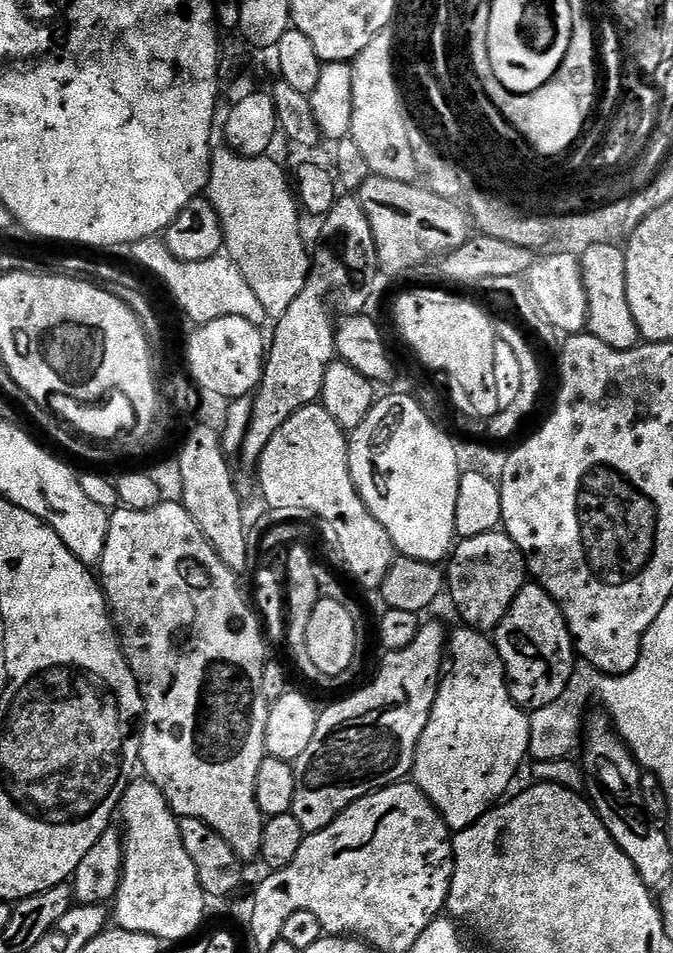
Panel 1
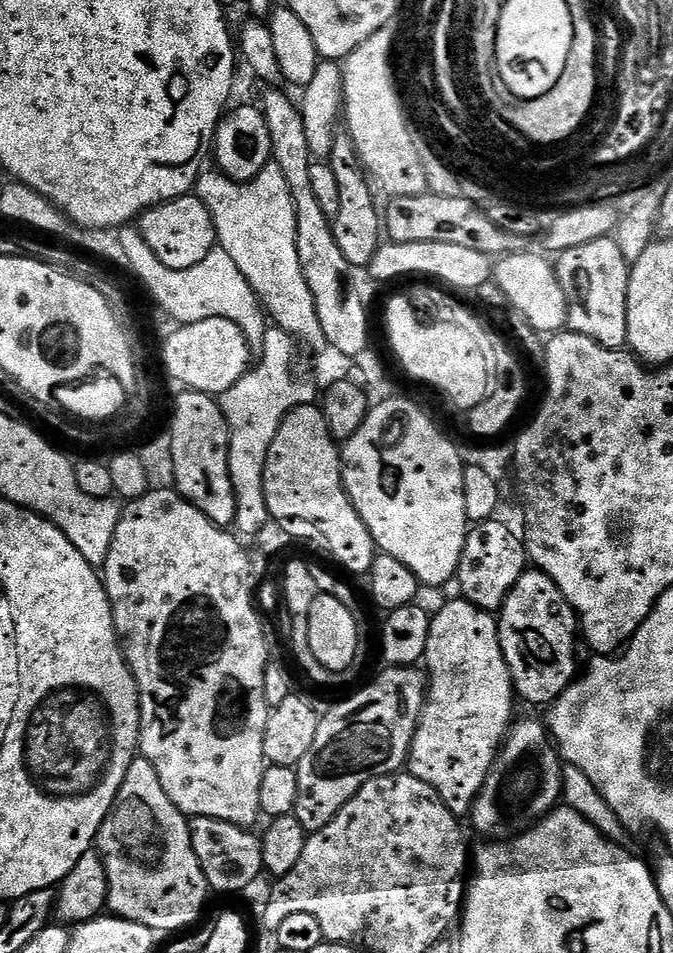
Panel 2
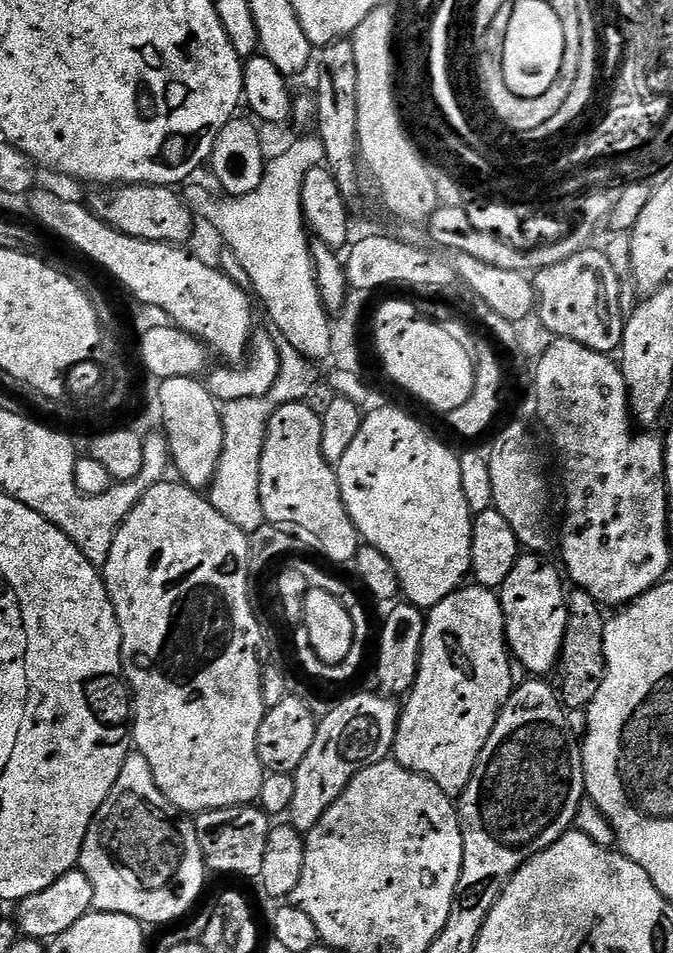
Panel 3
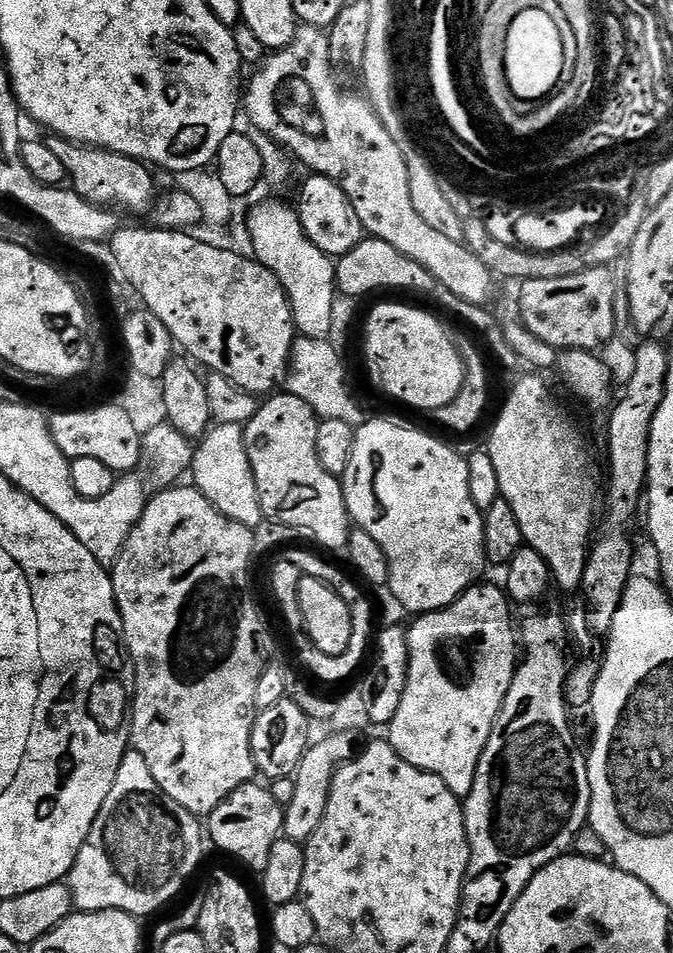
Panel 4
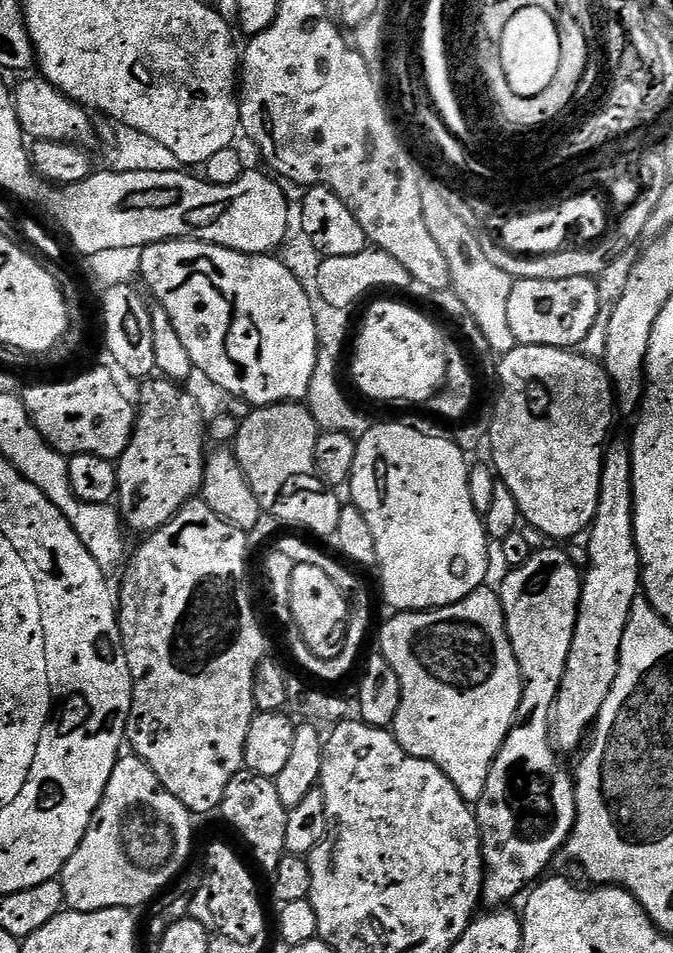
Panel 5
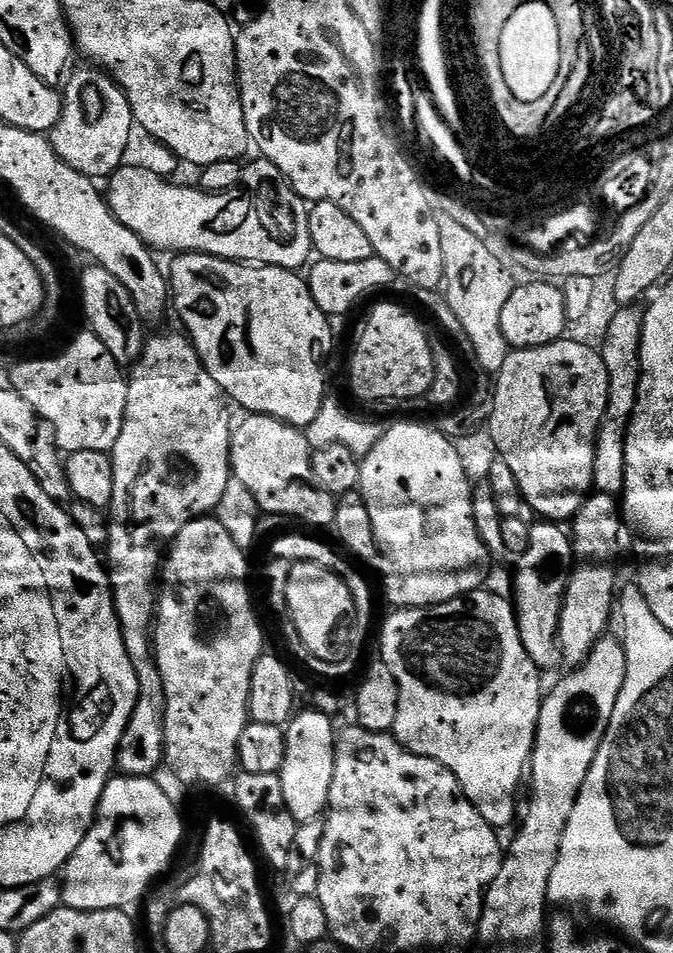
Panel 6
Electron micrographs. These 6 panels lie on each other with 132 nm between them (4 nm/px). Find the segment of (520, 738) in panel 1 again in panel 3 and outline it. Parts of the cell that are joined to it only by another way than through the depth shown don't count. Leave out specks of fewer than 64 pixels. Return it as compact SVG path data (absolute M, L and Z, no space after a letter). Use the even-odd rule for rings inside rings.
M461 586L457 588L456 591L451 592L446 598L442 598L442 602L438 602L438 606L427 609L424 622L424 637L422 638L422 650L420 651L420 669L416 675L416 681L414 682L412 691L407 693L406 699L403 701L405 704L402 704L400 725L396 731L396 741L392 747L396 763L401 764L403 768L409 768L412 772L417 772L426 778L430 778L447 796L453 798L459 798L464 792L464 787L470 782L470 778L476 769L478 758L490 738L490 730L494 730L496 719L499 718L500 711L504 709L504 705L508 703L508 698L511 696L514 687L514 681L512 681L514 660L510 655L508 638L504 635L504 611L500 605L500 597L491 588L481 588L479 586L468 587Z

